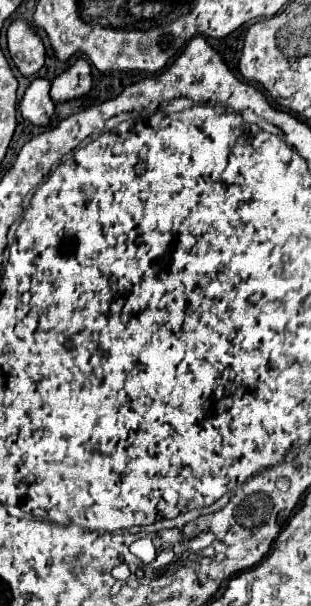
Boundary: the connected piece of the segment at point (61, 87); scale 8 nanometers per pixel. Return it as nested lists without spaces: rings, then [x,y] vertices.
[[[78,58],[74,64],[70,64],[64,72],[60,72],[52,80],[50,96],[56,102],[64,102],[64,100],[72,100],[72,98],[88,94],[90,88],[92,88],[90,64],[84,58]]]

